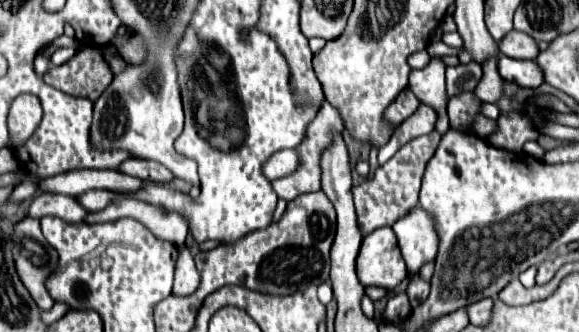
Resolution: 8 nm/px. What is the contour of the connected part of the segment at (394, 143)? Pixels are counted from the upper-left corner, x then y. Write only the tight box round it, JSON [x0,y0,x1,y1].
[378,104,438,166]

